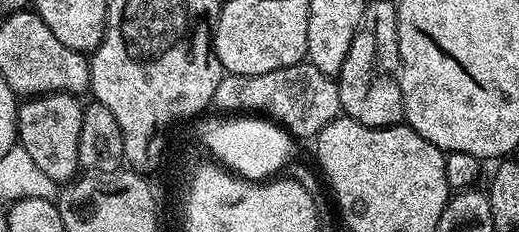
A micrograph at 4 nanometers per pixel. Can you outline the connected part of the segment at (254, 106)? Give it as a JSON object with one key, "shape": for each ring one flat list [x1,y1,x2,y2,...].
{"shape":[[308,60,297,62,288,68,276,68,276,72,260,72,260,76,250,76,250,82,254,82,254,96,246,96,246,104,242,106,246,108,246,115,255,114,270,119,289,131,295,139,313,139,333,118,342,114,337,81,331,75,320,72,320,68,316,68]]}

